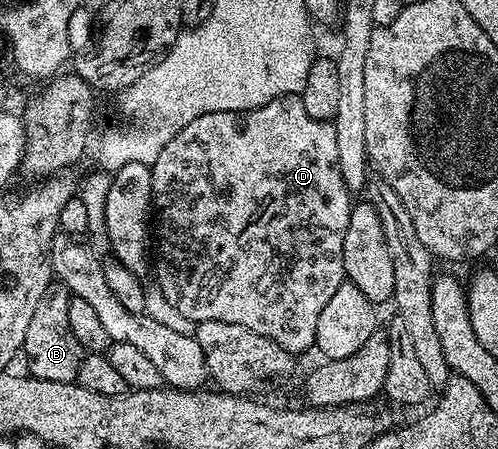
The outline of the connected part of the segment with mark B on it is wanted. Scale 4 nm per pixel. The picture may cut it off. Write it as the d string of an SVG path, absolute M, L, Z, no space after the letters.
M51 281L44 296L40 296L40 304L36 304L36 312L32 312L28 336L24 336L21 353L24 358L26 354L26 362L30 365L29 373L35 378L57 382L72 382L77 379L84 351L80 340L76 340L72 333L72 324L68 324L68 304L71 297L70 289L63 282Z

